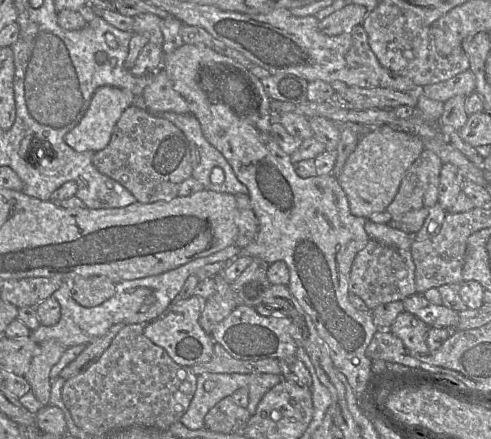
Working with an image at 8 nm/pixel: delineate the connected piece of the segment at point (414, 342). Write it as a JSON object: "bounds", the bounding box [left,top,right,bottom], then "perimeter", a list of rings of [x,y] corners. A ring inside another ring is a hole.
{"bounds":[389,311,430,356],"perimeter":[[[403,311],[389,327],[389,331],[403,342],[408,352],[415,356],[428,355],[427,334],[430,327],[415,315]]]}

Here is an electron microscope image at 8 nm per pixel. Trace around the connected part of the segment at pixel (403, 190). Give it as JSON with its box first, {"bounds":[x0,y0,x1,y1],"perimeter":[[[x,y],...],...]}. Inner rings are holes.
{"bounds":[386,149,442,235],"perimeter":[[[424,149],[406,170],[395,197],[386,208],[392,220],[399,223],[400,230],[414,235],[422,227],[430,208],[438,202],[442,165],[442,161],[433,151]]]}

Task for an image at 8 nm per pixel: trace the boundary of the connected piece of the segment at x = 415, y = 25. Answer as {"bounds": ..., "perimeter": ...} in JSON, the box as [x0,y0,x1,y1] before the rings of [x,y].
{"bounds":[362,2,470,87],"perimeter":[[[379,2],[373,11],[367,13],[362,23],[369,46],[380,64],[421,87],[446,81],[470,68],[462,47],[455,48],[447,56],[437,51],[430,31],[431,25],[424,26],[415,13],[404,11],[391,2]]]}

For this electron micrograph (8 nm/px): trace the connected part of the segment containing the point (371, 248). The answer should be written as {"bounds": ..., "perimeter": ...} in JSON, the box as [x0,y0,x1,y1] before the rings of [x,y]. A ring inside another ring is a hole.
{"bounds":[348,239,417,310],"perimeter":[[[369,239],[366,246],[356,254],[352,262],[348,290],[359,296],[369,310],[373,310],[380,304],[403,301],[406,297],[417,293],[415,265],[410,249],[388,246]]]}

